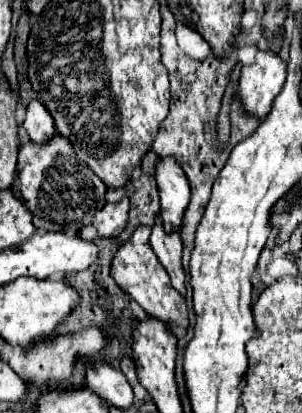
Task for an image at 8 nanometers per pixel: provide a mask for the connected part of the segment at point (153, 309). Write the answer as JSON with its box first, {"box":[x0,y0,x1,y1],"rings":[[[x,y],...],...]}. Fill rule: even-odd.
{"box":[110,226,188,332],"rings":[[[138,226],[134,230],[134,234],[116,252],[116,256],[112,260],[110,274],[118,282],[118,286],[124,292],[128,292],[150,316],[156,316],[156,318],[164,320],[166,326],[170,326],[172,330],[184,332],[188,328],[188,308],[186,308],[186,300],[184,300],[184,296],[180,296],[172,288],[170,276],[166,274],[166,270],[158,262],[158,258],[152,252],[148,240],[150,240],[150,228],[148,226]]]}

